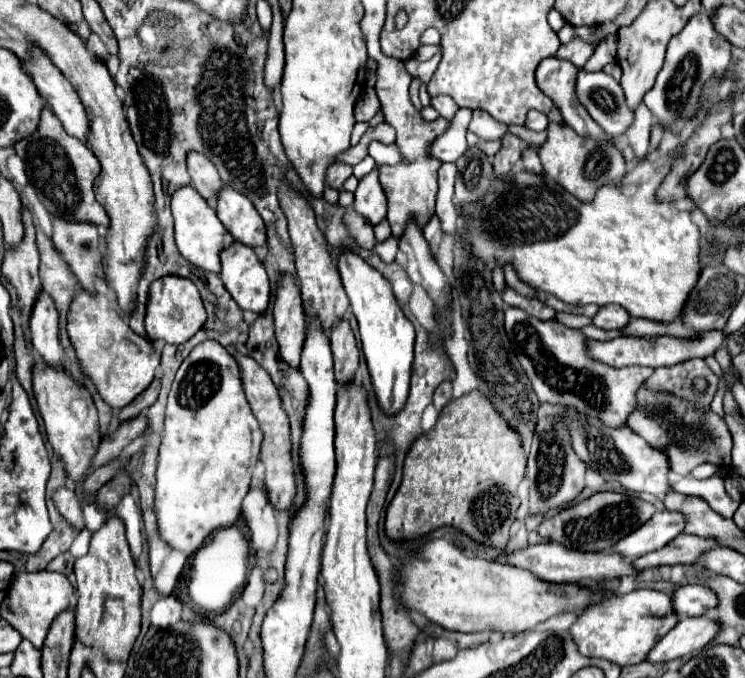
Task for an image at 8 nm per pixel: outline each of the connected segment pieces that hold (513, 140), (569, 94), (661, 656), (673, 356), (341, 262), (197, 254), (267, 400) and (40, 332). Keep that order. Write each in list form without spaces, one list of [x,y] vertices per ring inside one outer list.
[[[506,134],[502,138],[502,150],[494,156],[494,174],[506,174],[512,170],[512,166],[520,160],[522,156],[522,150],[524,150],[524,144],[518,136],[512,136],[512,134]]]
[[[554,56],[544,58],[536,70],[538,88],[552,98],[554,106],[560,108],[560,114],[568,126],[572,126],[580,136],[592,136],[598,140],[612,140],[590,116],[588,110],[576,98],[576,74],[578,66],[568,60]]]
[[[680,618],[678,624],[648,652],[648,662],[668,662],[682,658],[694,650],[704,648],[716,636],[716,620],[700,618]]]
[[[722,330],[704,332],[696,340],[678,340],[678,338],[670,338],[670,336],[658,336],[658,338],[624,336],[624,338],[614,338],[614,340],[608,340],[608,342],[590,340],[588,352],[594,356],[594,360],[600,360],[600,362],[614,366],[614,368],[622,368],[622,366],[658,368],[658,366],[672,366],[672,364],[678,364],[678,362],[684,362],[684,360],[690,360],[690,358],[706,358],[708,354],[714,354],[726,342],[726,338],[728,336]]]
[[[352,250],[342,252],[338,256],[338,272],[342,276],[344,290],[350,298],[352,312],[360,324],[362,350],[372,374],[378,404],[386,414],[394,414],[404,406],[408,398],[410,370],[414,358],[414,326],[404,316],[392,292],[392,284],[378,270],[374,270],[364,258],[356,256]]]
[[[182,186],[174,192],[172,196],[172,214],[174,214],[174,234],[176,234],[176,246],[180,254],[192,262],[194,266],[208,270],[208,272],[220,272],[220,250],[228,248],[234,240],[224,228],[224,224],[218,220],[216,210],[208,206],[208,202],[192,188],[192,186]]]
[[[234,354],[240,368],[242,368],[242,384],[244,384],[244,392],[246,398],[250,402],[250,408],[260,424],[260,430],[264,434],[264,442],[262,442],[262,452],[260,452],[260,460],[266,468],[266,490],[268,490],[268,498],[272,502],[272,506],[276,510],[288,510],[294,504],[296,498],[296,468],[292,462],[292,442],[290,442],[290,426],[288,426],[288,416],[282,408],[278,390],[272,382],[272,378],[268,376],[268,372],[264,372],[264,368],[260,368],[250,356],[240,356]]]
[[[46,292],[40,294],[40,304],[36,304],[32,312],[30,342],[46,364],[52,364],[54,368],[64,368],[66,356],[58,342],[58,312]]]

